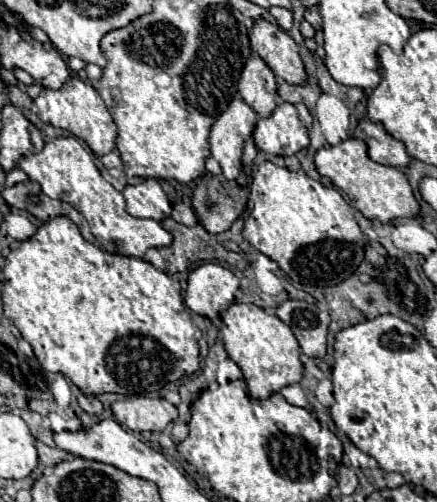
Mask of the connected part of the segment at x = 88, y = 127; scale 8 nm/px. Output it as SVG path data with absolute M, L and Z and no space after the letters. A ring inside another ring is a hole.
M72 76L60 90L44 88L38 94L38 98L34 100L32 108L42 122L52 124L56 128L70 130L76 138L84 140L96 156L104 156L104 154L112 152L112 148L116 144L116 124L104 104L104 100L100 98L100 94L94 90L94 86L90 82L84 82L78 76Z

